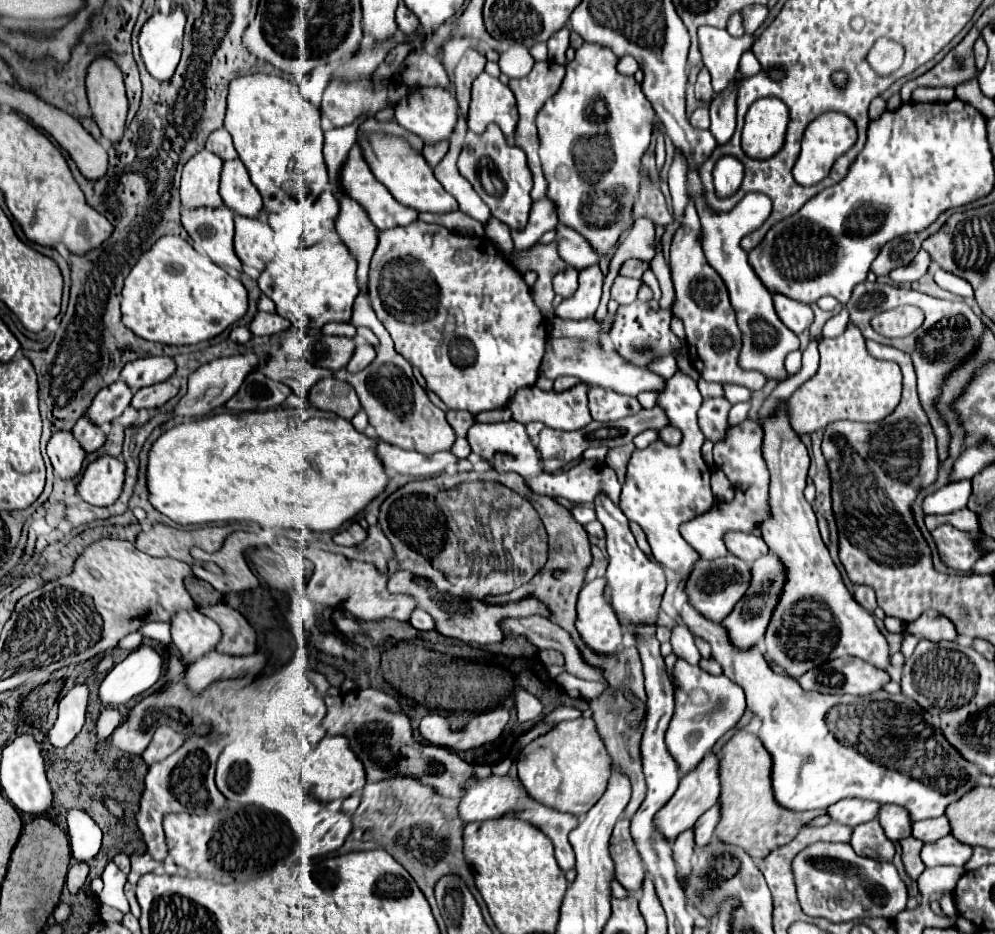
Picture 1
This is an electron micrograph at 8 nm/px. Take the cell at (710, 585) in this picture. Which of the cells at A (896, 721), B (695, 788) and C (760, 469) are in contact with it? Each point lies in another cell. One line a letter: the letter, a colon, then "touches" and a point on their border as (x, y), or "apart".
A: touches (702, 614)
B: apart
C: touches (714, 558)

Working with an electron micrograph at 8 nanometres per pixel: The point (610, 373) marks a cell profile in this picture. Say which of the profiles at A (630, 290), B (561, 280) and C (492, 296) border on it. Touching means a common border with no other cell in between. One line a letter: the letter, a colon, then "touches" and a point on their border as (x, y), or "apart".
A: apart
B: apart
C: touches (544, 354)

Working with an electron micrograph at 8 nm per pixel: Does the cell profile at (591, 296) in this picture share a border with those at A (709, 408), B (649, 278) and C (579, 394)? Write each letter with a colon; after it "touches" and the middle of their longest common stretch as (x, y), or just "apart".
A: apart
B: apart
C: apart

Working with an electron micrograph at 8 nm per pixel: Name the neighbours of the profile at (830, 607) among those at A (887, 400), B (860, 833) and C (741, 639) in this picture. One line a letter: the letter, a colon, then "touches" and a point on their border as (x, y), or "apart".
A: touches (789, 419)
B: apart
C: touches (778, 593)

